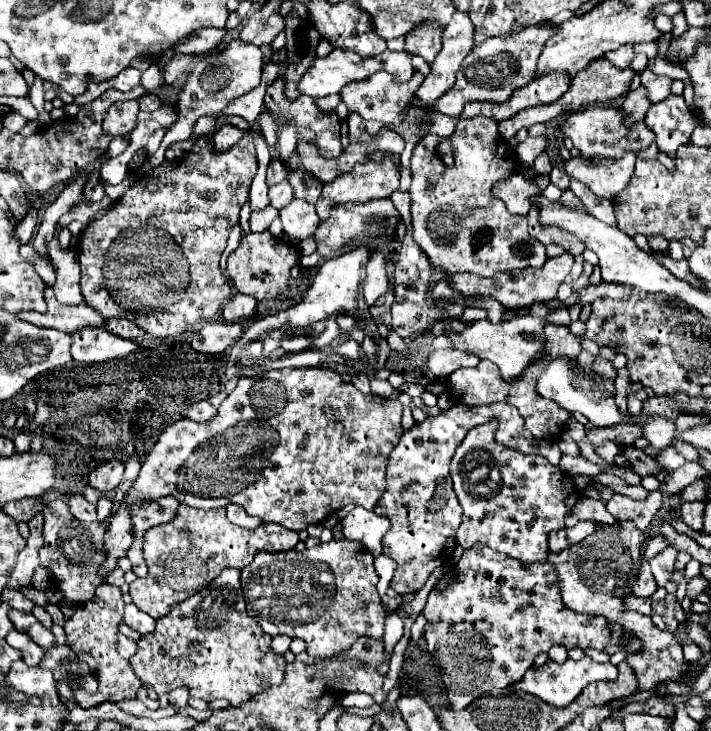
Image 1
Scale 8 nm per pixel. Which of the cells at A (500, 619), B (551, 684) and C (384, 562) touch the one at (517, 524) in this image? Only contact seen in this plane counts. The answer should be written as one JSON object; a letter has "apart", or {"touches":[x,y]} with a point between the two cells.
{"A":{"touches":[510,555]},"B":"apart","C":"apart"}

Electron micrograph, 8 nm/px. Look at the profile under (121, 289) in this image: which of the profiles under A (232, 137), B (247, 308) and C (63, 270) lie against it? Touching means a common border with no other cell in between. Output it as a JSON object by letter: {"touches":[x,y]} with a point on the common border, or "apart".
{"A":{"touches":[228,149]},"B":{"touches":[228,299]},"C":{"touches":[80,276]}}

